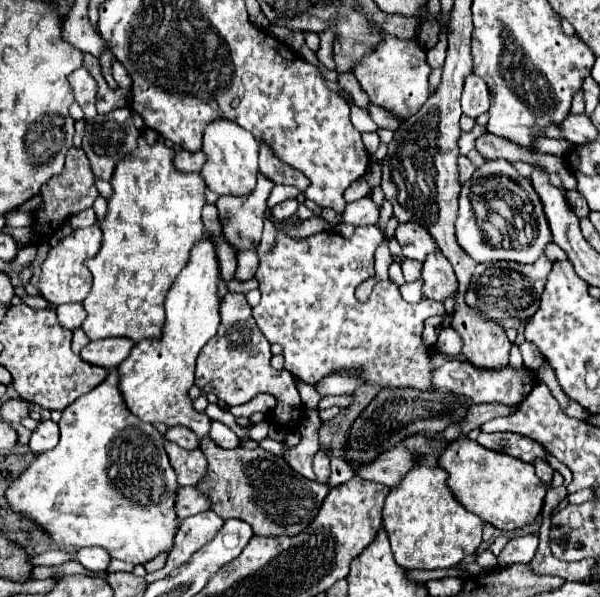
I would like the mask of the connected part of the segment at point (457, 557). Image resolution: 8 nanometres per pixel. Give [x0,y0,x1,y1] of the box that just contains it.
[383,465,483,569]

